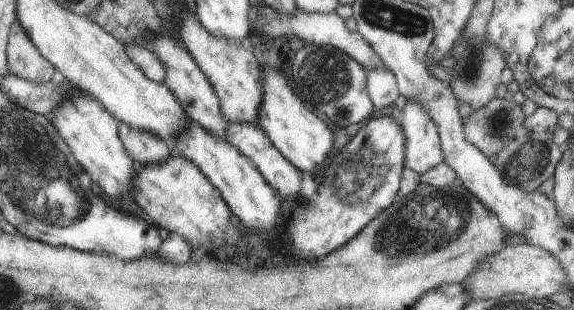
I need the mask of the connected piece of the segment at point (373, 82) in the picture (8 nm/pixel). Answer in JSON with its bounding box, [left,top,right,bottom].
[367,69,400,110]

